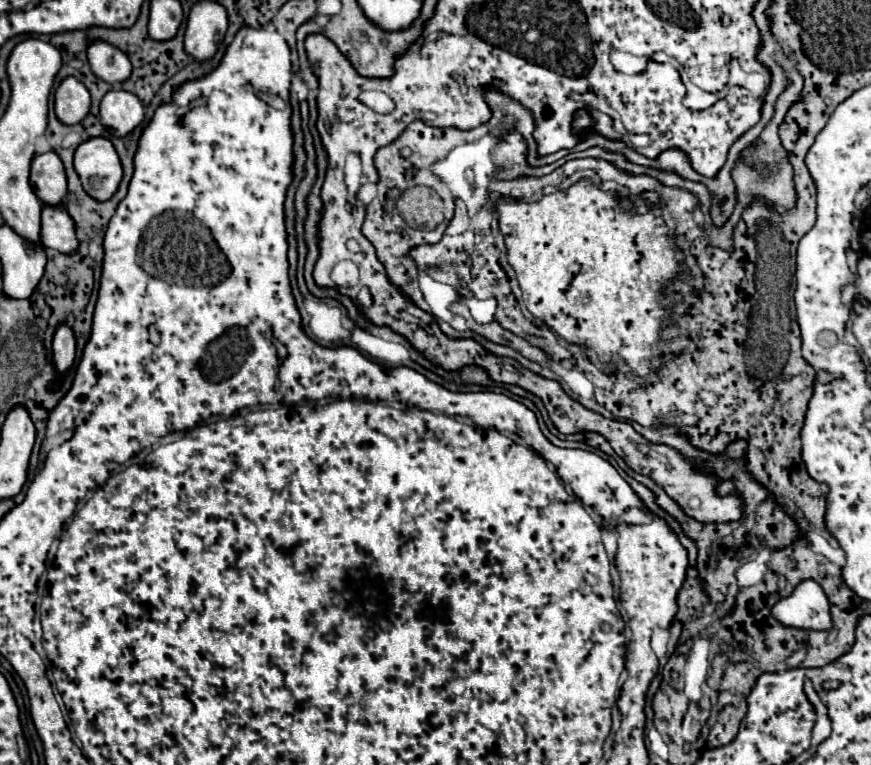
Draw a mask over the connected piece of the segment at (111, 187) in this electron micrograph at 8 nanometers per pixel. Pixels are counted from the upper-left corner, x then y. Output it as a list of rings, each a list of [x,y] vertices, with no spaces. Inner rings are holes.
[[[97,136],[81,142],[75,150],[75,170],[83,188],[95,200],[109,200],[123,178],[121,162],[109,138]]]

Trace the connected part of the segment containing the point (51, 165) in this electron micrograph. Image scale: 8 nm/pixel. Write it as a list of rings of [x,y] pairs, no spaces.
[[[49,150],[31,162],[31,186],[41,202],[61,204],[67,196],[67,176],[61,158]]]

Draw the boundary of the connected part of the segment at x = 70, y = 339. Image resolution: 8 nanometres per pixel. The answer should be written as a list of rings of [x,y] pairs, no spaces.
[[[63,322],[59,324],[53,338],[53,362],[59,376],[63,376],[73,366],[73,360],[75,360],[75,336],[71,326]]]

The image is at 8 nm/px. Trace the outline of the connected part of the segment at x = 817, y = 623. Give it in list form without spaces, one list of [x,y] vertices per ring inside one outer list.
[[[803,580],[795,586],[791,596],[773,604],[771,614],[787,628],[801,630],[829,630],[831,614],[829,600],[815,580]]]

